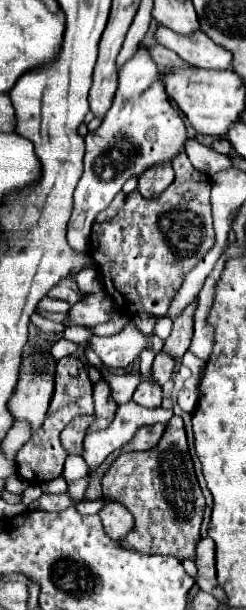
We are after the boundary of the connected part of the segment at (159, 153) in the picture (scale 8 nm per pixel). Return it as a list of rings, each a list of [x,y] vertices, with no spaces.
[[[140,44],[136,54],[118,70],[118,80],[120,84],[108,116],[96,132],[86,136],[84,174],[74,190],[74,206],[68,222],[68,242],[78,252],[86,252],[96,214],[114,200],[124,182],[132,176],[140,176],[148,168],[172,164],[174,158],[186,150],[186,140],[190,138],[180,112],[172,106],[166,94],[162,72],[144,44]]]

